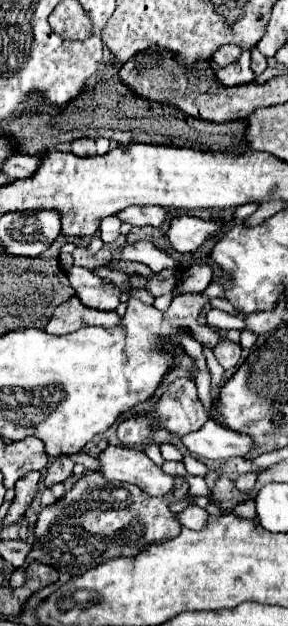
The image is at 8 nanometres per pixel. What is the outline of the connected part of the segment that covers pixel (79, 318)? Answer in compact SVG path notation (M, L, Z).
M75 295L71 299L67 299L65 303L61 303L53 317L49 319L49 323L45 325L45 333L49 335L67 335L73 333L81 327L87 325L97 325L97 327L119 327L121 319L115 311L95 311L85 307Z

